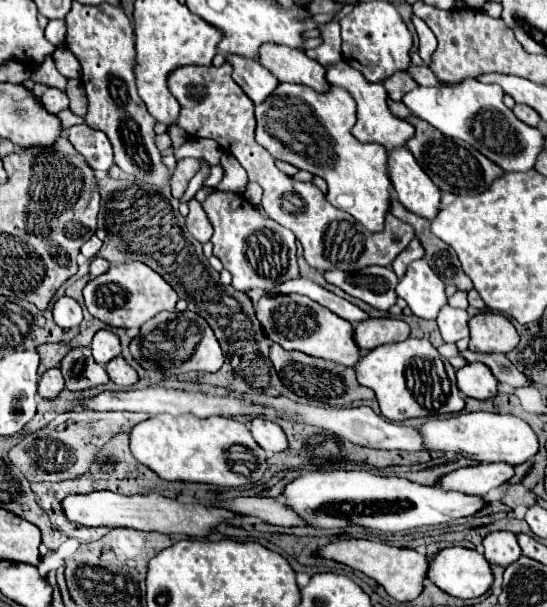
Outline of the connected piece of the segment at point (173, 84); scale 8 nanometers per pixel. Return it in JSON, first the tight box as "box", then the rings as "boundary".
{"box":[167,62,415,272],"boundary":[[[225,62],[223,66],[181,66],[175,68],[167,76],[167,84],[171,94],[181,104],[181,114],[177,126],[185,128],[189,136],[199,138],[213,138],[219,142],[223,150],[229,152],[239,160],[239,164],[247,170],[249,180],[257,182],[263,188],[263,202],[261,206],[281,226],[289,228],[303,246],[303,256],[307,264],[315,270],[345,270],[353,272],[365,266],[391,266],[395,256],[407,248],[413,240],[415,232],[409,224],[397,220],[393,214],[387,214],[385,230],[379,234],[369,232],[363,224],[357,224],[353,216],[343,210],[333,208],[323,192],[311,182],[295,182],[283,172],[277,170],[275,158],[255,142],[255,116],[253,116],[253,102],[245,96],[241,86],[233,80],[231,64]]]}

